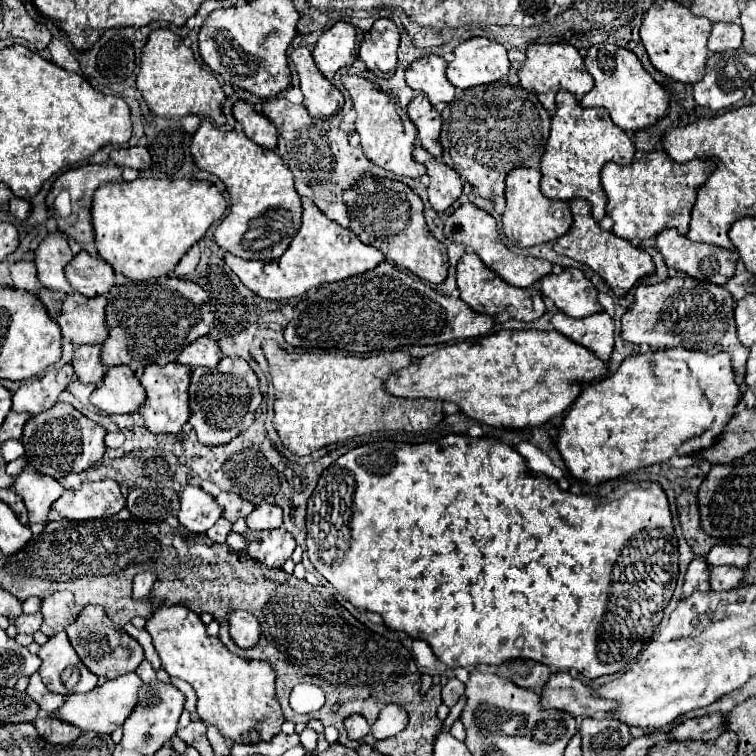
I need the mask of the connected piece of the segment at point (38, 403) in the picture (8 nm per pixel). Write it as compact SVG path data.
M71 364L59 366L51 372L47 372L43 378L21 384L19 390L13 394L13 412L27 412L27 414L41 414L49 410L55 402L57 396L67 388L67 384L75 380L75 372L71 370Z

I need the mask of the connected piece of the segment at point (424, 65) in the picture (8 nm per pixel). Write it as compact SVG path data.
M421 56L405 70L405 80L413 90L421 90L433 106L455 98L455 88L445 76L447 60L441 56Z

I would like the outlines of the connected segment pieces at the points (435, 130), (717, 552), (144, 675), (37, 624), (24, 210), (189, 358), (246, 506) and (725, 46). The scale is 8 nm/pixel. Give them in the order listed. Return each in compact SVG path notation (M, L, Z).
M419 94L413 98L407 106L407 116L417 126L419 132L419 144L435 158L441 156L441 144L439 144L439 132L441 132L441 116L439 112Z
M719 544L713 546L709 550L709 554L705 556L709 566L737 566L737 568L745 568L749 562L749 548L745 546L737 546L737 544Z
M145 659L139 664L135 672L144 683L154 682L157 679L156 671L153 670L151 662L147 662Z
M41 612L37 614L21 614L17 620L15 620L15 626L21 634L35 634L43 624L43 616Z
M13 196L13 198L9 200L9 212L11 212L17 220L25 222L25 220L29 218L29 214L31 214L31 204L29 204L27 200L23 200L23 198Z
M209 336L197 338L195 342L191 342L189 346L185 346L185 350L179 354L179 364L197 368L197 366L207 366L213 368L217 362L221 360L221 350L217 346L217 342Z
M221 492L215 498L215 502L223 508L223 518L229 520L229 522L235 522L237 518L249 516L253 512L253 508L255 508L255 506L251 506L251 502L239 498L235 494L225 494L225 492Z
M731 22L731 24L715 24L707 42L709 52L725 52L733 48L741 48L741 26Z

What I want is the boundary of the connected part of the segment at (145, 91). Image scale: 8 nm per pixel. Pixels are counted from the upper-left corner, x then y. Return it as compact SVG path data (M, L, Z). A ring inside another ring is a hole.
M159 28L151 32L147 46L143 48L141 68L137 74L137 90L145 98L149 110L157 116L187 116L195 114L211 120L213 124L225 124L221 108L225 102L225 94L217 82L217 78L207 72L195 58L189 46L185 46L183 38L171 32L169 28Z

